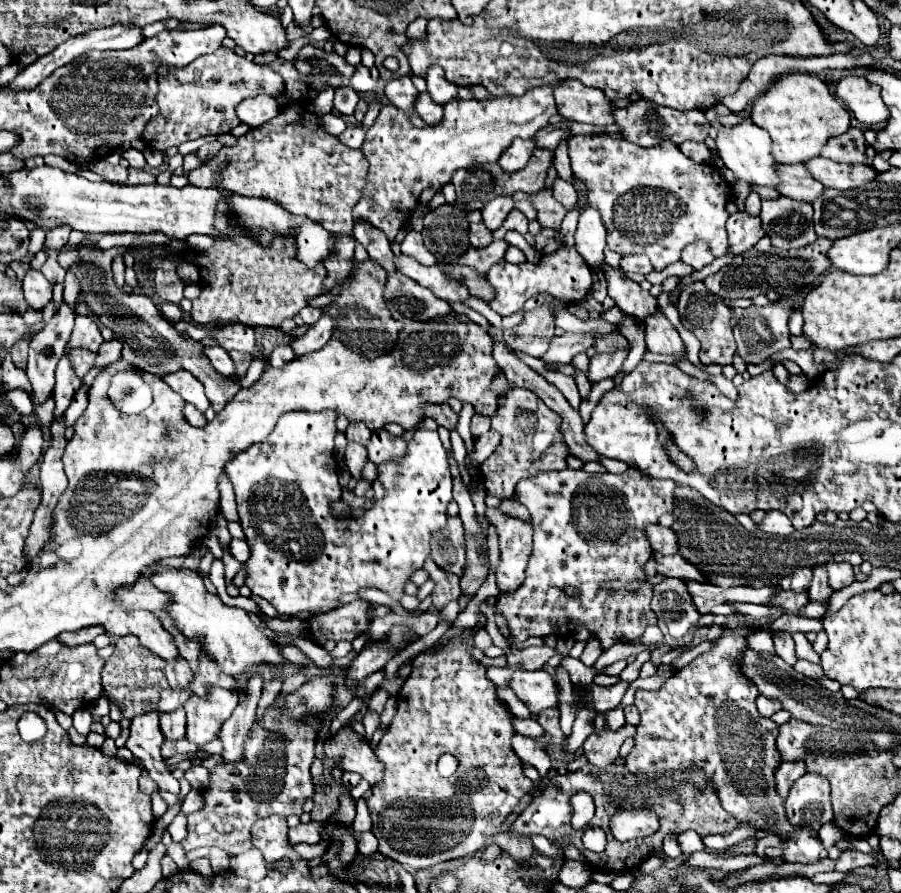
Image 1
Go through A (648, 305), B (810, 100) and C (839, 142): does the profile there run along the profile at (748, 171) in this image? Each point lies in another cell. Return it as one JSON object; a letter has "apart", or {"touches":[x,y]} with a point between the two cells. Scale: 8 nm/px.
{"A":"apart","B":{"touches":[767,134]},"C":"apart"}

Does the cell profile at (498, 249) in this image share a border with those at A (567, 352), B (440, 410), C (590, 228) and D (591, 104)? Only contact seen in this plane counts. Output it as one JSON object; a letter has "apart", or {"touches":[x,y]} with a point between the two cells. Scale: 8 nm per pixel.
{"A":"apart","B":"apart","C":"apart","D":"apart"}

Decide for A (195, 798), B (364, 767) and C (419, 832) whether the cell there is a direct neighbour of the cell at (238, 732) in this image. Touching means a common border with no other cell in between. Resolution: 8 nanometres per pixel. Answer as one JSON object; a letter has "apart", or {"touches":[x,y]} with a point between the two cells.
{"A":"apart","B":"apart","C":"apart"}

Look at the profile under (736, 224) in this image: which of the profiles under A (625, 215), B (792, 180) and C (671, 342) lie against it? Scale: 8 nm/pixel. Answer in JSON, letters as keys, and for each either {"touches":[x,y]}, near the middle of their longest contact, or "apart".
{"A":{"touches":[727,233]},"B":"apart","C":"apart"}

